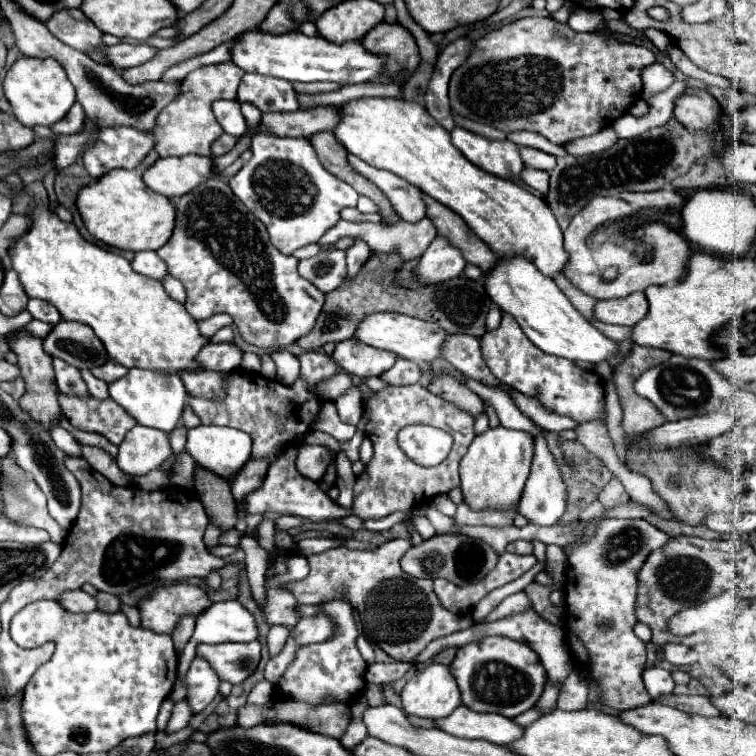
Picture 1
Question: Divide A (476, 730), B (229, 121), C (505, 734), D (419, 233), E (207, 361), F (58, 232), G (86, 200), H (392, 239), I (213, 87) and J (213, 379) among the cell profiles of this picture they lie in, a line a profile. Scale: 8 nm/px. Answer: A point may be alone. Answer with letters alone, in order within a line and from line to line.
A C
B
D H
E
F
G
I
J

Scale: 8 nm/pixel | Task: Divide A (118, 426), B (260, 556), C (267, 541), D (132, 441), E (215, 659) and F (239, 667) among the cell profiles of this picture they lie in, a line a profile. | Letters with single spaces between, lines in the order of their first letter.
A
B
C
D
E F

